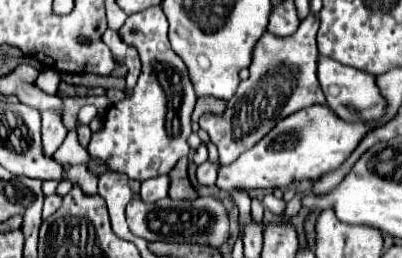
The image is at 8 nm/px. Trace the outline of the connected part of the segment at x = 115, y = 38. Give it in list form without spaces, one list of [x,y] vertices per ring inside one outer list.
[[[108,29],[104,35],[102,35],[102,39],[106,41],[106,45],[116,53],[116,59],[122,63],[124,61],[124,55],[126,55],[126,43],[122,41],[122,37],[120,37],[120,33],[118,31],[114,31],[114,29]]]

